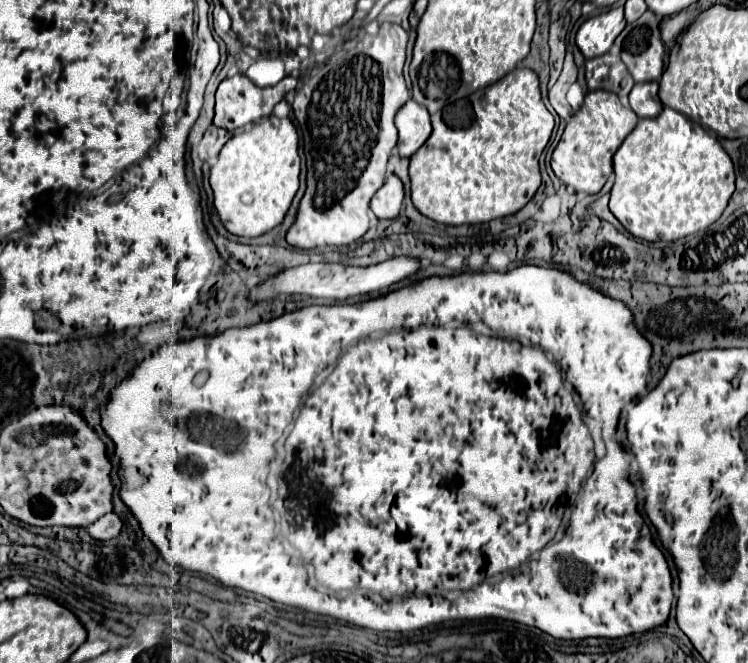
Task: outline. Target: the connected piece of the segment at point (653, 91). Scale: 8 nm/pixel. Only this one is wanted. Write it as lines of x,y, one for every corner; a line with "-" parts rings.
636,83
628,95
630,107
638,117
656,117
662,111
658,99
658,83

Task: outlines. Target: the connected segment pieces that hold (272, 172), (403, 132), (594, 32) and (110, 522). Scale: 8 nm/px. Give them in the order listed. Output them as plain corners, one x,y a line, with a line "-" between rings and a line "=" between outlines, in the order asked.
266,117
254,123
250,131
242,131
228,139
216,165
210,169
210,187
214,191
214,209
222,225
238,237
258,237
282,223
292,197
298,191
300,157
298,133
292,121
=
406,101
396,113
398,127
398,153
400,157
412,157
430,135
430,115
416,101
=
610,9
598,17
584,21
576,33
576,45
586,59
604,55
624,29
624,9
=
106,513
104,517
100,517
98,521
94,521
92,525
84,527
86,533
92,537
92,539
98,539
98,541
108,541
108,539
114,539
118,537
120,529
122,529
122,521
118,519
116,513

